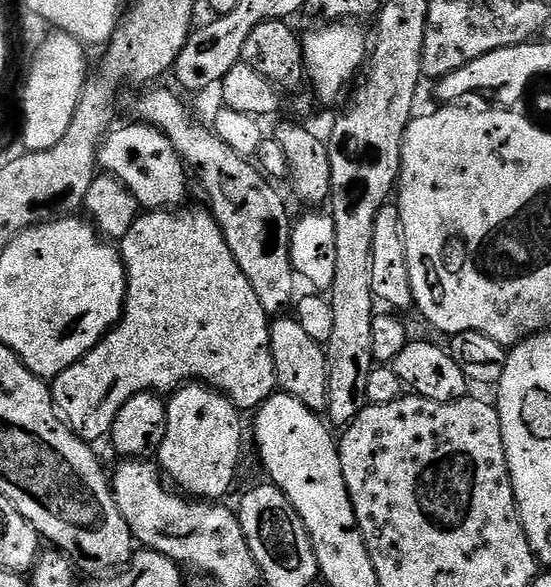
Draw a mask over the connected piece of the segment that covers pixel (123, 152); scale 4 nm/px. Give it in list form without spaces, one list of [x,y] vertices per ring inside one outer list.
[[[134,121],[131,127],[120,127],[107,134],[98,150],[101,170],[120,180],[134,194],[139,208],[174,209],[185,204],[188,171],[172,149],[168,137],[141,121]]]

